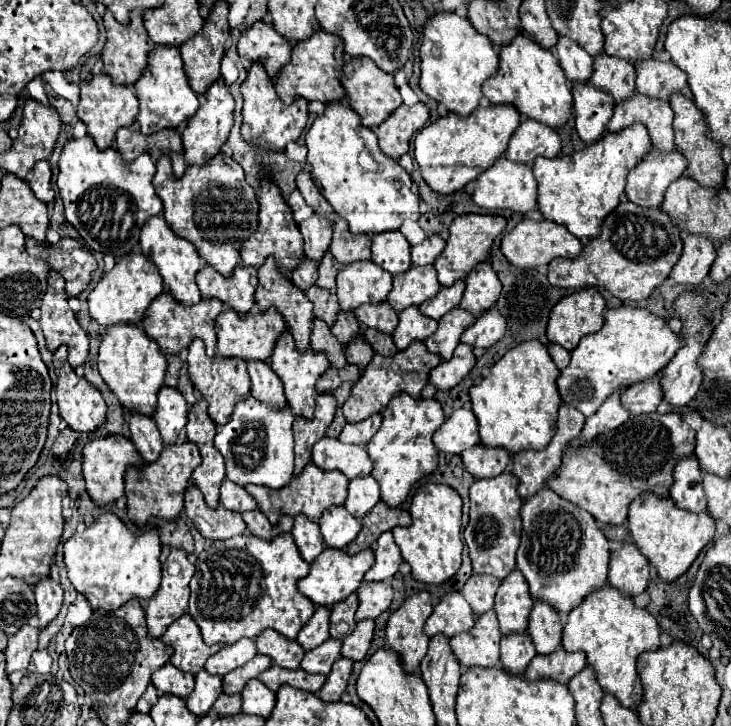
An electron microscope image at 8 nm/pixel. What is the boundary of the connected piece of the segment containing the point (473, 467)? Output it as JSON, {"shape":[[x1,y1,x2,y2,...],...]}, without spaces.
{"shape":[[482,443,462,451,460,457,464,461,464,467,476,479,486,479,486,477,500,475,510,461,510,453,506,449,502,449,502,447,484,447]]}

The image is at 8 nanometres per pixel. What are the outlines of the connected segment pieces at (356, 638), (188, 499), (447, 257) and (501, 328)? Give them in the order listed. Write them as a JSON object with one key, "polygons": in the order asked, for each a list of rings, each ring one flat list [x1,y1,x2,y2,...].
{"polygons":[[[364,619,356,623,356,629,342,639,342,657,350,657,350,659,364,659,368,649,370,649,370,641,372,641,372,633,374,633,374,621,372,619]],[[190,481,184,495,184,513,188,515,188,519,192,519,194,527,210,541,230,539,246,531,246,523,242,521,240,513,228,511,222,505,218,505,216,509,208,507,202,491,194,481]],[[480,213,458,215,450,225,450,237,446,241,446,249,434,261,440,285,452,285,456,279,466,279,468,271,478,261,486,261,494,237,500,235,504,227,506,227,506,219,502,215,480,215]],[[492,307,484,311,480,317,476,317,476,321,464,329,460,339,462,343,468,343,472,347,492,347,496,341,500,341,504,331,506,331,506,321]]]}

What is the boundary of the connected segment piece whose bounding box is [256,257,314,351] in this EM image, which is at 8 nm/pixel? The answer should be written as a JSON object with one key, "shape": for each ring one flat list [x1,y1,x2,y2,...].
{"shape":[[268,257,258,269,256,303,260,309,268,309,270,305,278,307,296,339,296,345,300,345,300,351,308,349,314,319,312,303,302,289,298,289,284,273,280,273,274,257]]}

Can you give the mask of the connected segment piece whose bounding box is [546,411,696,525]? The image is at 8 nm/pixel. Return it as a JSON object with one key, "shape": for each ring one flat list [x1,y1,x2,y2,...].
{"shape":[[642,413,628,419,614,431,592,441,572,439,564,449,562,465,546,485,566,501,588,511,596,521,622,525,628,519,628,505,644,491,668,493,672,467,684,455,694,453,696,431,678,413]]}

